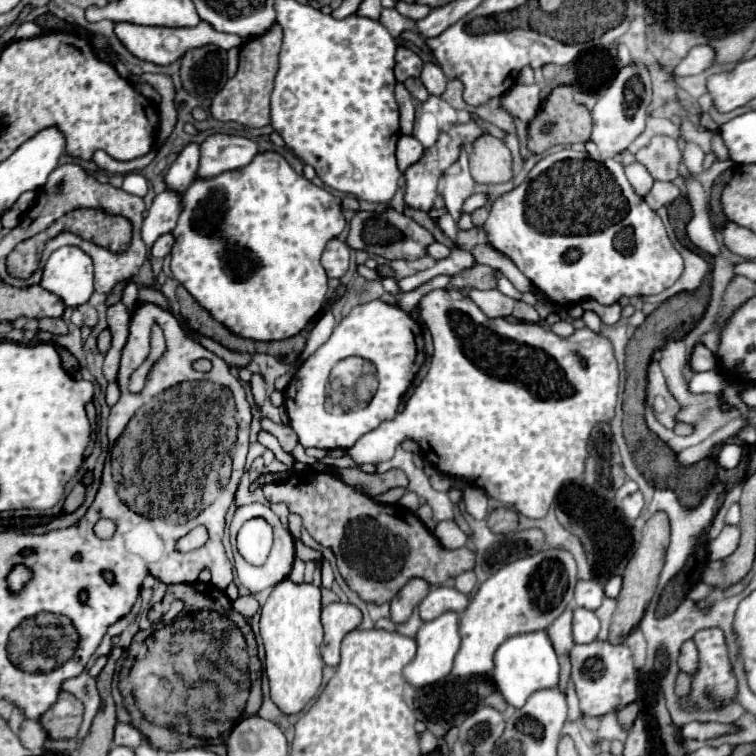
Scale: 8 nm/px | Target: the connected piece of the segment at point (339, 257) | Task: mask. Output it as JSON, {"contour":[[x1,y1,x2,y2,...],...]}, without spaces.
{"contour":[[332,239,322,253,322,267,328,277,344,277,350,267,350,247,340,239]]}

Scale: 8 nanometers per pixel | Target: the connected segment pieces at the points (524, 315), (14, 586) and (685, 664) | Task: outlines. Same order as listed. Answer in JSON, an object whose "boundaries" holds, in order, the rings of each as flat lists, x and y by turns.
{"boundaries":[[[516,301,516,307,514,307,514,313,512,313,516,319,520,321,530,321,530,323,538,323,540,321,540,315,536,313,536,309,524,301]],[[18,563,18,567,10,569,10,575,6,575,6,583,10,587,10,593,18,595,18,591,22,591,22,587,26,587,26,583,30,581,30,567,22,567,22,563]],[[692,639,682,645,678,664,682,672,690,675,696,673,696,667,698,667,698,650]]]}

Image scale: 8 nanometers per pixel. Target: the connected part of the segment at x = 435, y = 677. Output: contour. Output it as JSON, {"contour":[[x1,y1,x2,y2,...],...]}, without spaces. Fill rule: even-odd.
{"contour":[[442,613,438,619,428,621,420,627,416,641,418,641,418,653,414,657,414,661,410,665,406,665,404,669,404,677,410,685,414,687,426,687,432,685,440,679,444,679,450,669,452,669,452,661,454,655,460,647,460,635,458,635,458,613]]}

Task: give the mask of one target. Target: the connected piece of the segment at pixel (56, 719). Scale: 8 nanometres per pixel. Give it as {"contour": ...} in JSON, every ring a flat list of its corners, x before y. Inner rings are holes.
{"contour":[[60,693,58,701,44,713,40,723,52,739,74,739,82,723,82,703,70,693]]}

